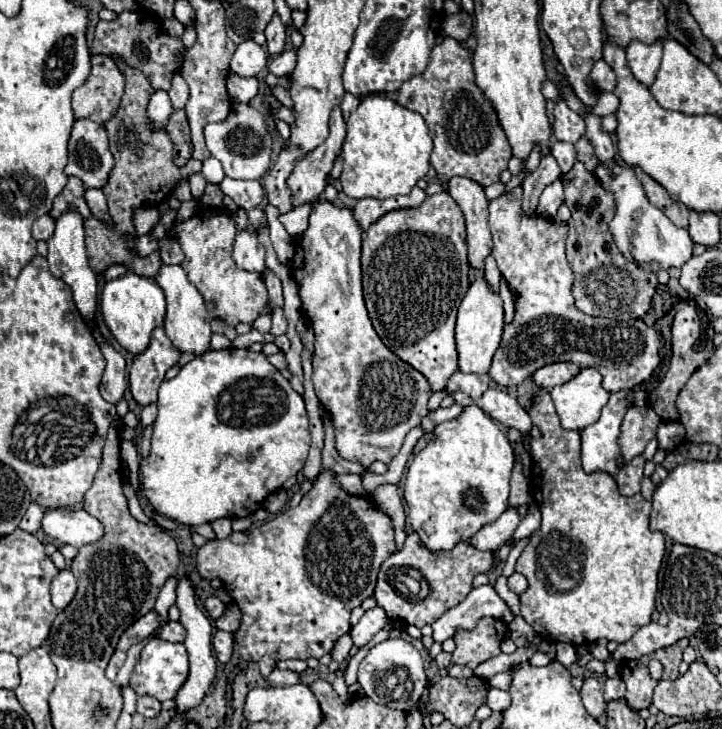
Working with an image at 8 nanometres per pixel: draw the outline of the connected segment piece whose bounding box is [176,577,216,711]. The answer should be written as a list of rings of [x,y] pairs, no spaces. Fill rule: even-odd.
[[[186,577],[180,579],[176,593],[178,593],[176,605],[180,609],[180,623],[188,631],[184,645],[186,645],[188,655],[190,655],[190,675],[188,675],[186,683],[182,685],[182,689],[176,695],[176,705],[178,705],[180,711],[188,711],[188,709],[200,705],[202,699],[204,699],[204,695],[208,693],[208,689],[210,689],[210,685],[214,681],[214,675],[216,675],[216,659],[214,659],[214,653],[212,653],[212,623],[196,607],[196,603],[194,603],[194,589],[192,589],[192,585],[190,585],[190,581]]]

